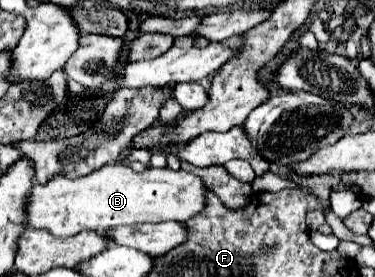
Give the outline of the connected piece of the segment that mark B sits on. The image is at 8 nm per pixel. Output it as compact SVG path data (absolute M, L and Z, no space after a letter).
M105 165L103 169L93 171L87 177L79 179L69 179L69 177L53 177L47 185L35 185L31 195L29 195L29 227L37 229L49 229L55 237L71 237L77 235L79 231L107 231L107 227L117 227L117 225L135 225L135 223L161 223L161 221L187 221L203 207L207 205L207 191L209 187L205 181L195 175L187 173L183 169L173 171L169 167L161 169L145 169L143 173L135 173L131 167L125 165Z

